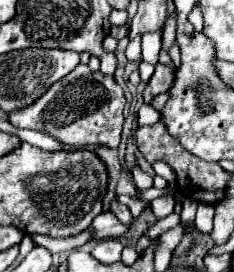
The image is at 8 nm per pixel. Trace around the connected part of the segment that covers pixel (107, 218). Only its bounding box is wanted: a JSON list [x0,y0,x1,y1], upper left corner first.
[91,211,127,239]

